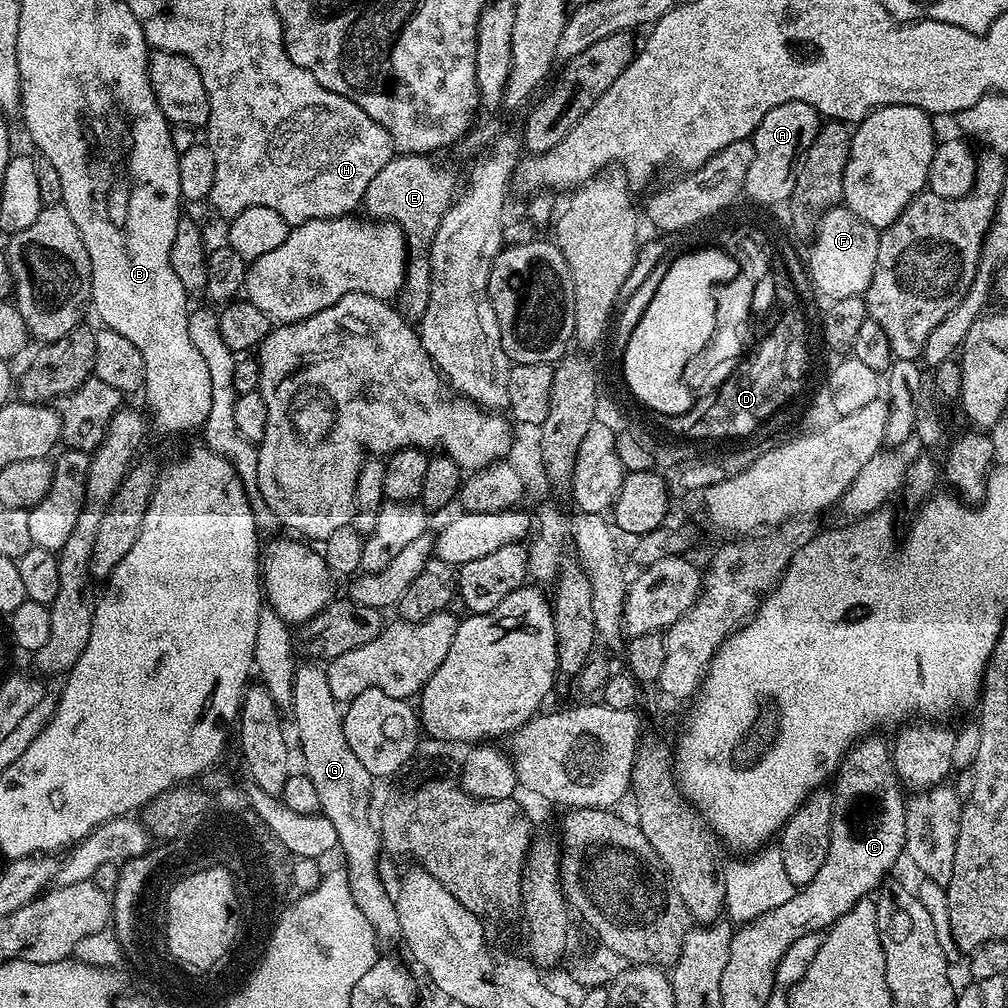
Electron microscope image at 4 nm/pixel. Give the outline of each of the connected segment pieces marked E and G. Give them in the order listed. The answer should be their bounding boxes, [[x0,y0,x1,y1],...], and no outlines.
[[362,154,458,322],[290,665,382,872]]

